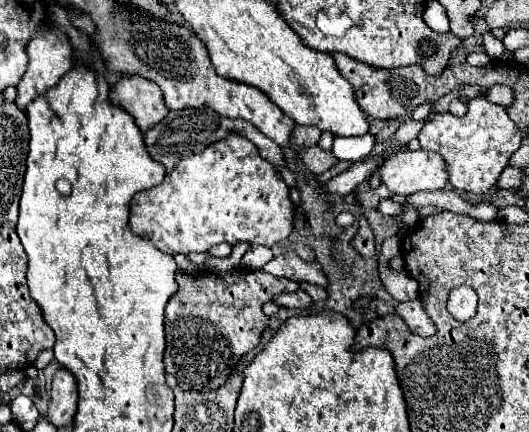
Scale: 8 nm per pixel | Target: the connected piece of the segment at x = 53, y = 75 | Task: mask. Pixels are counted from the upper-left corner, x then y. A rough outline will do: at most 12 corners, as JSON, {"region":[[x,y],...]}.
{"region":[[38,28],[28,42],[28,70],[16,104],[52,88],[72,68],[64,34]]}

